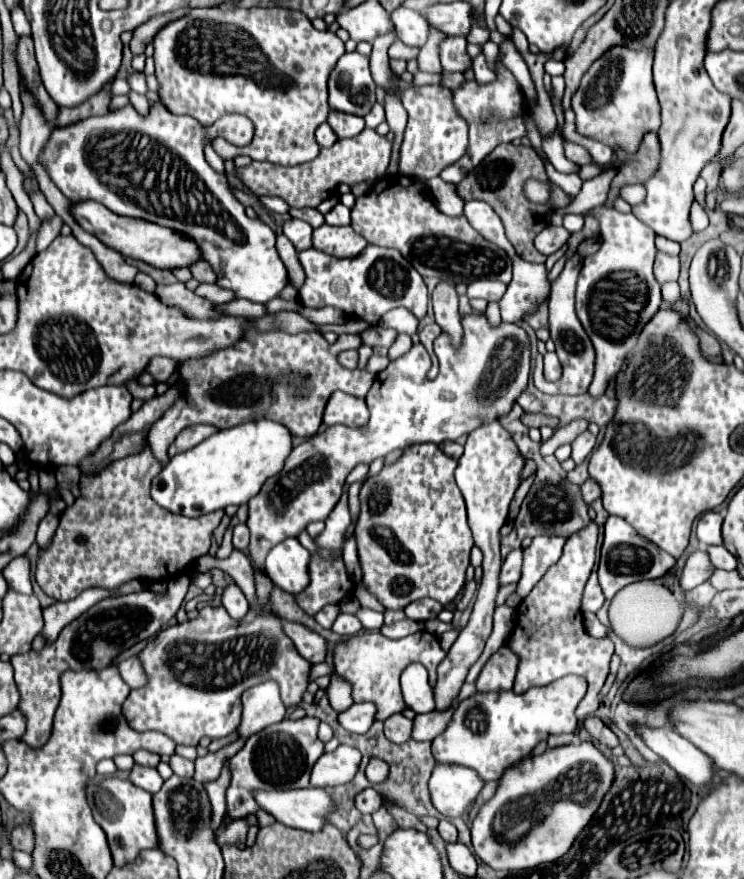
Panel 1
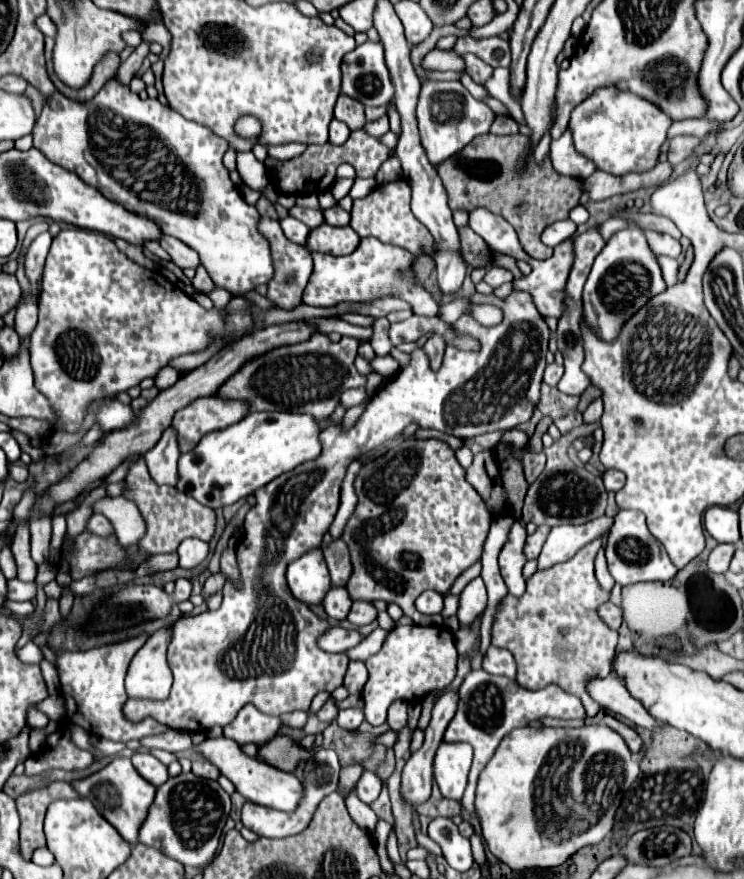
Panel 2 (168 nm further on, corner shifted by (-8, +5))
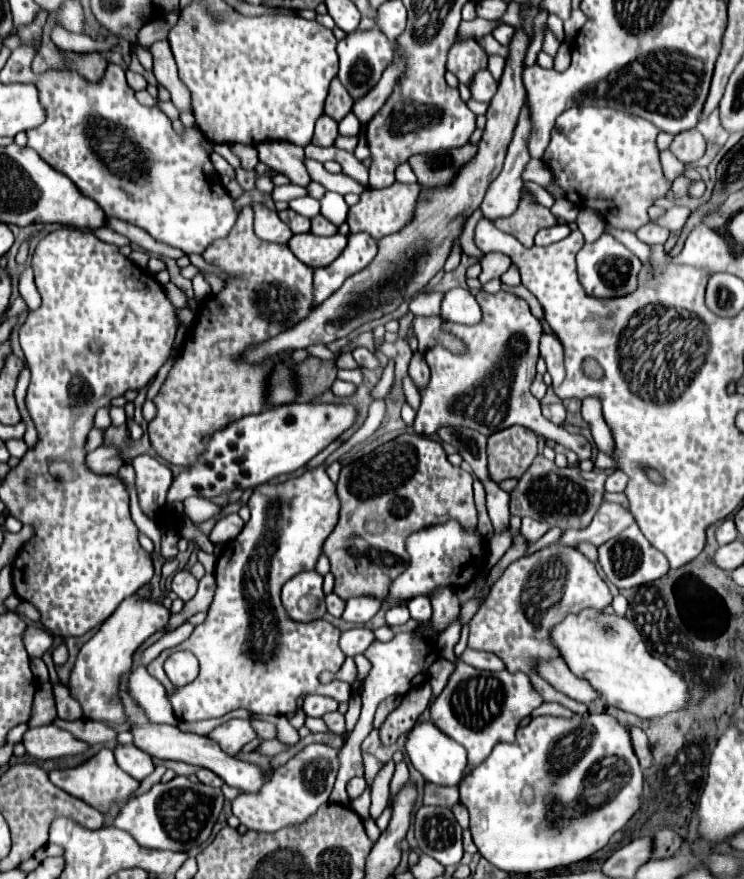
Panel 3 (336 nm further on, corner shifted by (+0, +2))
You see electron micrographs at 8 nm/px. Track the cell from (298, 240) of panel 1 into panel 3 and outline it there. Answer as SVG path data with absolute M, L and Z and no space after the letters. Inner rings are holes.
M254 202L254 232L258 238L266 242L278 242L288 244L292 238L292 230L278 218L276 210L268 210L264 204Z

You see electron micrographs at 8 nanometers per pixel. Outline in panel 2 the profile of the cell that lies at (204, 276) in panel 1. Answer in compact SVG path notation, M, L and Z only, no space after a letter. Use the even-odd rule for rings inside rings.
M164 235L164 237L160 239L160 245L170 253L172 261L174 261L180 269L186 269L186 267L196 269L196 267L200 267L198 253L196 253L192 247L188 247L186 243L182 243L180 239L170 237L170 235Z

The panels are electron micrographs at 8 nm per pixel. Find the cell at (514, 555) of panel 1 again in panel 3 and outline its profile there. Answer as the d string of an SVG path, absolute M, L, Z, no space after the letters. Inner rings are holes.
M522 518L522 534L526 536L526 540L530 542L536 542L540 540L546 532L548 532L548 524L546 522L540 522L540 520L534 520L534 518Z

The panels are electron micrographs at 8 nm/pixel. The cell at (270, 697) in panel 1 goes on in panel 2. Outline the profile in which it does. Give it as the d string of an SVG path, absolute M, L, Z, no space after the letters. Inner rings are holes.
M248 703L236 715L236 719L224 727L224 735L228 739L234 739L238 745L244 745L244 743L260 745L260 743L266 743L268 739L272 739L272 735L276 735L280 727L282 727L280 717L266 715L266 713L258 711L252 703Z

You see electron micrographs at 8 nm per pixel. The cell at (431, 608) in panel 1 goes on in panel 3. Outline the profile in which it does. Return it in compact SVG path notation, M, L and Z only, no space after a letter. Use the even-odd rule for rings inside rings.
M412 598L408 602L408 610L410 610L412 620L416 622L428 622L432 616L432 606L428 598Z

